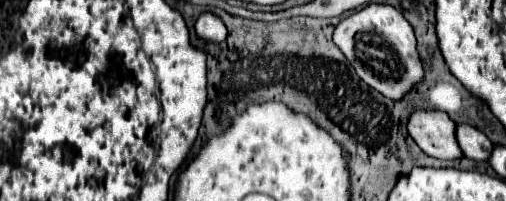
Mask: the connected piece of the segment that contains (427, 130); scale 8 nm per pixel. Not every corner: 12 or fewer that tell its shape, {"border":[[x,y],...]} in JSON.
{"border":[[416,109],[408,133],[436,159],[458,159],[456,123],[444,111]]}

